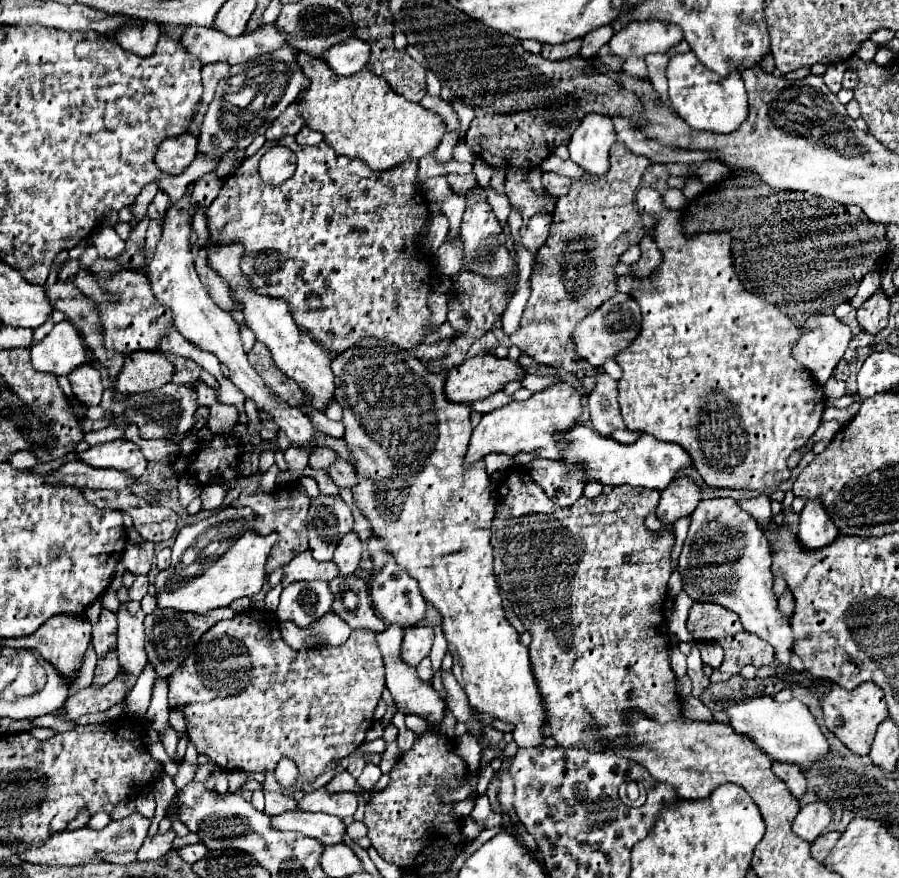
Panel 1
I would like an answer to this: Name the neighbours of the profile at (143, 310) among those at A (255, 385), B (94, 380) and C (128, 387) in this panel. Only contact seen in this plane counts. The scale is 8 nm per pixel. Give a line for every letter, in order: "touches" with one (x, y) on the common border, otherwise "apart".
A: touches (158, 299)
B: apart
C: touches (140, 350)

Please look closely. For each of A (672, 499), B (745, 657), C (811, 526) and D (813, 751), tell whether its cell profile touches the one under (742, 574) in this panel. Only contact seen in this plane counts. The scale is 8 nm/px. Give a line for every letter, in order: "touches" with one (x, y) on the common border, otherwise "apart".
A: touches (695, 508)
B: touches (742, 625)
C: apart
D: apart

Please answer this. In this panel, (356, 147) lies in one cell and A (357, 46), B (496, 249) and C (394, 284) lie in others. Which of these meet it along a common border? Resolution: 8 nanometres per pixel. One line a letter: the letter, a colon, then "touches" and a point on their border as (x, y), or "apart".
A: touches (339, 74)
B: apart
C: touches (364, 161)

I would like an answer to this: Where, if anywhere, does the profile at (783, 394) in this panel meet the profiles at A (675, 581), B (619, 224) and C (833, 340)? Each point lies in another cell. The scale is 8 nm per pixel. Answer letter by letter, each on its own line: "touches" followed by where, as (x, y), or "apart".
A: apart
B: touches (635, 202)
C: touches (802, 363)

